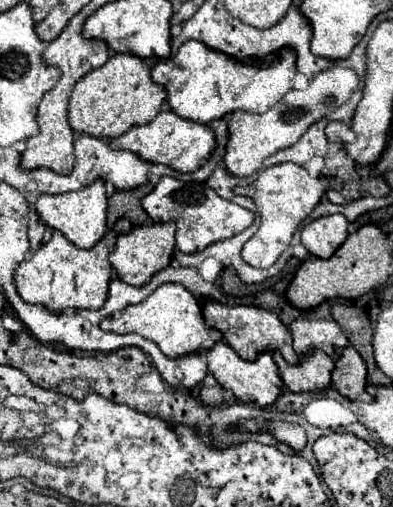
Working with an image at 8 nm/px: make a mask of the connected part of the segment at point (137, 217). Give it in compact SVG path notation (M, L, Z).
M149 185L131 189L131 191L115 191L115 193L109 197L107 225L113 227L115 221L121 219L121 217L127 217L127 219L133 223L133 227L143 225L149 217L147 217L147 213L145 213L143 207L141 207L141 199L143 199L149 191L151 191Z

